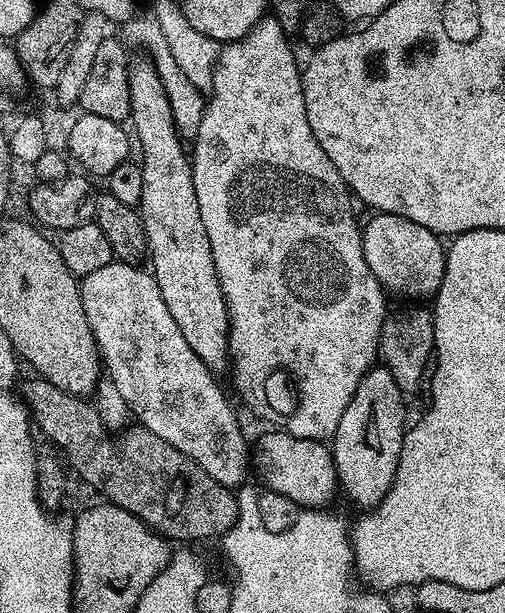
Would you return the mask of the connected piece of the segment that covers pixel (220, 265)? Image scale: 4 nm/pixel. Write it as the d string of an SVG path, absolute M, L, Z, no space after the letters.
M265 16L254 28L236 39L228 42L219 51L219 61L215 63L213 88L203 107L203 119L194 131L195 150L190 155L193 172L193 188L197 192L197 208L201 212L201 224L205 224L205 236L209 236L209 248L213 248L213 264L221 284L221 292L227 305L227 319L231 329L227 335L230 369L235 369L235 386L243 397L243 402L259 418L271 422L272 427L286 430L298 438L316 440L334 439L337 424L349 408L349 400L357 392L357 384L376 365L379 353L379 338L383 319L389 306L383 303L385 291L373 276L363 251L363 231L361 222L355 219L351 211L353 195L337 172L333 160L325 156L325 148L317 144L313 128L305 116L305 96L303 95L303 76L301 62L295 59L291 51L288 31L274 16Z

